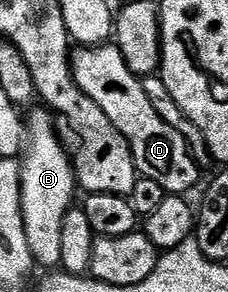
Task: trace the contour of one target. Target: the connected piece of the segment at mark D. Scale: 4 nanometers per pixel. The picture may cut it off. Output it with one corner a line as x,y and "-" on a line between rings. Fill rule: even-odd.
116,45
74,49
71,65
79,88
83,88
83,92
107,112
107,120
111,120
111,124
115,124
128,140
140,177
155,180
155,184
159,184
169,196
185,196
190,193
188,190
196,188
203,174
202,167
191,156
181,133
155,112
151,100
147,100
144,81
129,71
127,60
123,60

